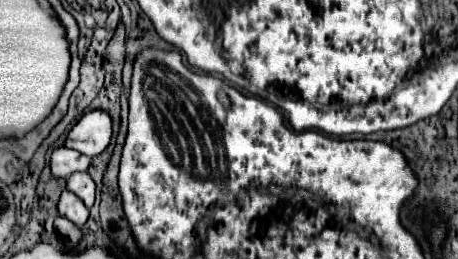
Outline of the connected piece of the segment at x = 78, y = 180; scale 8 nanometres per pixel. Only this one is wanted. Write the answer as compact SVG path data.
M86 171L70 175L68 177L68 189L72 193L76 193L86 203L86 207L92 207L92 203L94 203L94 181Z

